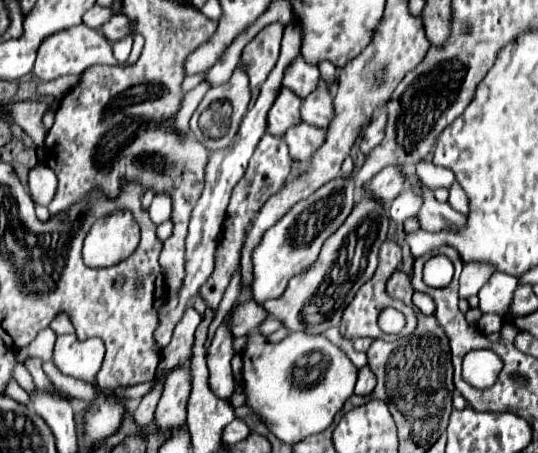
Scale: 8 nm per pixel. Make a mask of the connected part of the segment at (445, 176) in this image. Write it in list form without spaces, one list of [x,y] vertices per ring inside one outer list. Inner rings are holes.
[[[424,160],[416,166],[416,176],[418,176],[418,180],[422,182],[422,184],[426,184],[428,188],[440,188],[440,186],[444,186],[444,188],[450,188],[450,184],[456,180],[456,176],[454,176],[454,172],[452,170],[448,170],[448,168],[438,168],[438,166],[434,166],[434,164],[426,164]]]

